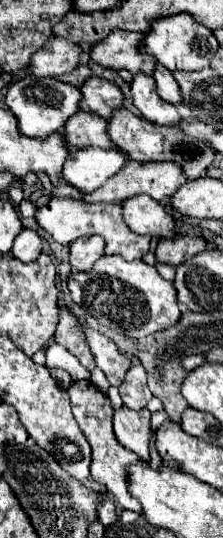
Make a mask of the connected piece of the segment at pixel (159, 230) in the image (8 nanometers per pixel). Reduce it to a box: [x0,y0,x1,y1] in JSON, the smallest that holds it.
[122,196,178,238]

